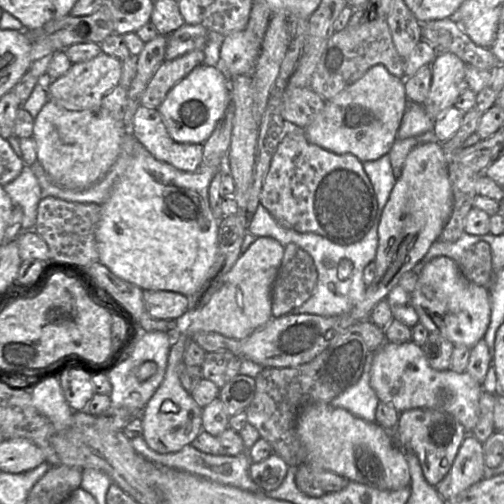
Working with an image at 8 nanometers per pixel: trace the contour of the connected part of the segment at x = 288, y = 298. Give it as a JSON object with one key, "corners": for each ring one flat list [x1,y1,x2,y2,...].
{"corners":[[296,244,284,247,284,256,272,287,272,317,290,314,296,307,306,302,314,292,317,283,317,269,312,257]]}

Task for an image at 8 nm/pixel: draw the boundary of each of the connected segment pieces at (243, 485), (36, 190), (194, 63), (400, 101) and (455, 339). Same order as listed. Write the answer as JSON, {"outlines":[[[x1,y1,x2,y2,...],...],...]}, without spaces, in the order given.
{"outlines":[[[138,436,129,440,131,445,138,453,140,453,149,461,156,462,156,465,163,465,180,471,189,472,219,484,233,486,254,494,266,493,266,491,256,485,249,476,249,468,252,462,247,452,243,452,235,456,212,455,203,453,189,444,177,452,161,454,150,449,142,436]],[[24,165,21,173,11,182,2,186,9,195,13,206,19,205,23,210,21,232,35,231,38,203,42,199,40,184,30,166]],[[192,50,176,59,164,60,143,92,141,105,157,109,171,88,203,64,204,58,203,50]],[[377,64,356,82,330,100,314,121,304,128,307,140,337,154,353,154,361,162,377,160,388,154,397,139,397,131,407,105,404,80]],[[436,256,427,262,419,273,415,288,410,294,419,322,425,326,429,333,440,334,453,345,462,344,469,348,484,338,491,315,488,290,469,281,454,260,446,256]]]}

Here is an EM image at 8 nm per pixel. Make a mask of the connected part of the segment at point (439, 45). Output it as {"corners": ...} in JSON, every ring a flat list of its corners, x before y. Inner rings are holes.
{"corners":[[450,18,422,22,421,37,437,53,455,54,466,65,490,71,499,64,489,48,476,45,462,27]]}

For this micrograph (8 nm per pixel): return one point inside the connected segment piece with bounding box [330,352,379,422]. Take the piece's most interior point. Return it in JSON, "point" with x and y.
{"point":[360,399]}

